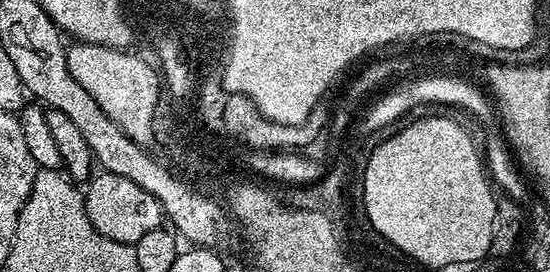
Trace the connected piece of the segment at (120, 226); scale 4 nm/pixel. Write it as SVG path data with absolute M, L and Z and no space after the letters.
M100 170L86 184L83 204L85 213L89 217L93 229L97 229L97 233L101 233L113 241L132 245L141 241L141 237L145 237L145 233L149 233L149 229L160 227L165 219L162 205L149 193L145 193L145 189L141 189L141 185L129 181L129 177L121 177L117 173L109 173L105 170Z

